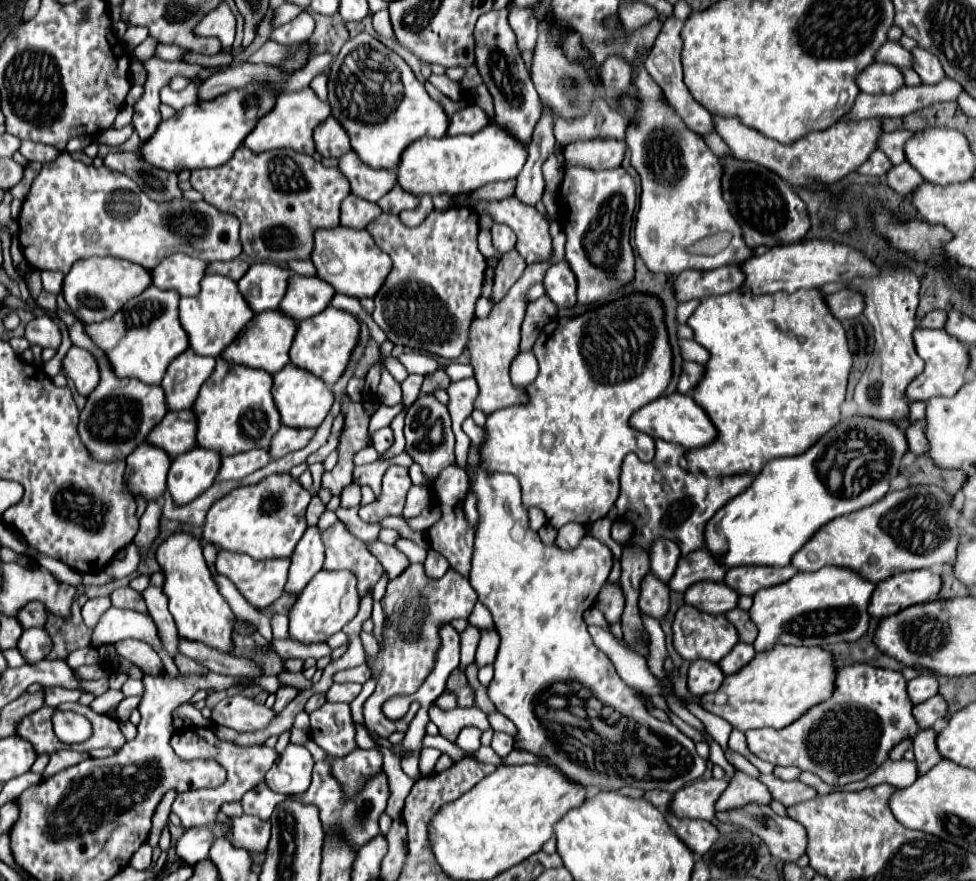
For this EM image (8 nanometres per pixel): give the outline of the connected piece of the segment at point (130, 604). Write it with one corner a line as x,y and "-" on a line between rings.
119,587
115,589
111,595
109,595
111,603
115,607
123,607
123,609
133,609
133,611
139,611
139,613
147,613
147,605
143,601
143,597
133,591
131,587

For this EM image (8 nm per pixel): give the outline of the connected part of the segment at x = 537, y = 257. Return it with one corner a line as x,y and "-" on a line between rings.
513,195
501,201
477,203
477,213
489,213
497,223
509,225
517,235
517,251
525,263
545,263
553,257
549,221
533,207
523,207

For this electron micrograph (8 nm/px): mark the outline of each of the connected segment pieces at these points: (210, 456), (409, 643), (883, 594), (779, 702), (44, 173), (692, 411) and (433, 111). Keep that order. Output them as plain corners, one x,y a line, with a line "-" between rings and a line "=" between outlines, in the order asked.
195,447
183,455
177,455
171,463
167,489
175,503
189,503
209,489
221,467
221,455
217,451
=
413,563
403,571
403,575
397,575
395,579
389,581
387,593
383,597
386,629
383,647
376,658
367,660
372,672
371,677
377,682
371,697
363,705
365,723
371,733
377,733
387,739
395,731
407,731
409,723
413,721
415,713
421,707
419,701
411,703
409,713
399,721
387,719
381,713
381,705
393,695
409,695
421,687
421,683
427,679
427,675
433,671
435,665
435,655
441,645
439,627
451,623
453,619
467,620
475,603
477,603
475,589
469,585
467,579
463,579
463,575
459,575
453,569
449,569
441,579
431,579
425,575
423,563
=
929,569
897,573
895,577
877,583
869,611
871,617
883,619
905,607
937,599
939,591
941,591
941,575
=
775,645
769,651
757,653
743,671
727,675
719,691
701,697
701,707
723,717
739,731
747,729
783,729
809,711
815,703
831,697
835,689
835,669
831,655
821,647
=
67,151
59,153
55,161
43,163
41,173
35,177
27,199
23,201
19,213
19,243
25,255
25,261
31,269
37,271
61,271
69,273
71,265
77,259
89,257
119,257
143,267
153,269
167,255
173,253
205,253
193,255
207,263
213,261
231,261
241,255
239,243
239,221
231,213
223,213
207,201
191,203
187,199
173,199
167,203
157,203
149,199
135,181
119,171
111,171
107,167
85,165
83,161
75,161
=
671,393
671,395
661,395
659,399
647,403
645,407
641,407
629,421
629,425
641,433
651,435
653,439
663,439
669,443
679,443
685,449
695,449
695,447
703,447
709,445
717,431
713,427
713,423
709,423
707,413
689,397
689,395
681,395
681,393
=
369,33
351,37
331,63
329,103
333,117
347,129
353,151
375,169
395,169
403,147
423,135
443,137
449,127
445,109
429,97
411,67

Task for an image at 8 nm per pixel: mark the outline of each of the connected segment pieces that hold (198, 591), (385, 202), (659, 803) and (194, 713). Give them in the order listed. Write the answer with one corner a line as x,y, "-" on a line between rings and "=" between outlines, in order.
171,533
155,551
155,559
165,575
163,593
169,597
169,611
175,619
181,637
191,641
201,641
213,649
229,653
233,649
233,611
219,593
219,587
209,573
203,557
201,541
191,533
=
393,187
383,199
377,201
383,213
401,213
405,209
415,209
419,199
415,195
407,195
407,191
399,191
399,187
=
647,791
647,793
645,793
645,799
651,801
655,807
663,809
663,807
667,807
672,800
672,794
665,793
665,791
=
184,703
177,707
173,711
173,717
187,717
187,719
191,719
192,723
196,727
209,727
211,721
203,717
201,711
194,707
194,705
189,703

